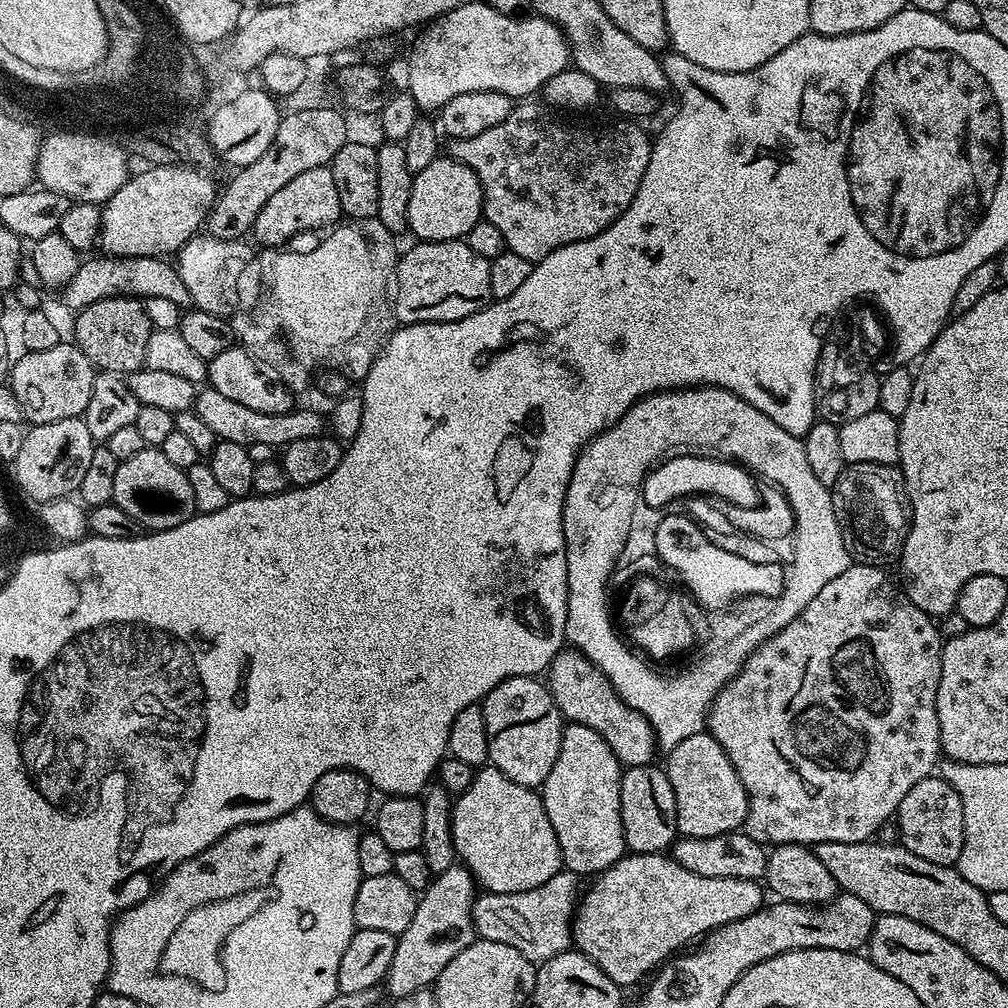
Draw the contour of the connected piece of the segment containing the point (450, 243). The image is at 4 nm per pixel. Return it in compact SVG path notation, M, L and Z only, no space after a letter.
M463 239L425 240L413 245L396 266L396 318L401 325L454 322L488 307L492 300L490 261L482 254L474 254Z

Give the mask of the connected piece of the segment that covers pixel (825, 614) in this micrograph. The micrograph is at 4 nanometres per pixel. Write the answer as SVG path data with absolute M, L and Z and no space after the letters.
M854 562L846 570L842 570L842 574L838 574L838 578L834 578L834 582L826 582L826 586L815 589L813 591L808 605L792 622L779 632L769 636L762 644L760 644L749 658L741 666L741 670L728 685L719 692L715 700L712 701L712 707L708 710L708 719L706 721L707 731L711 732L713 738L722 746L722 750L726 750L726 754L730 758L730 762L734 766L734 770L738 770L738 778L742 778L742 786L748 795L748 813L744 819L742 831L750 838L763 841L765 839L764 832L828 832L824 834L852 834L848 832L876 832L884 823L891 821L896 815L898 806L902 802L902 798L906 798L906 794L915 786L916 783L922 782L922 778L933 775L937 771L938 761L941 759L940 750L940 731L938 730L938 710L936 709L936 695L938 694L938 682L942 674L942 635L936 629L937 621L933 617L926 615L922 610L918 610L918 606L914 606L908 601L907 596L899 587L896 588L888 581L888 576L883 572L883 567L877 566L872 562Z

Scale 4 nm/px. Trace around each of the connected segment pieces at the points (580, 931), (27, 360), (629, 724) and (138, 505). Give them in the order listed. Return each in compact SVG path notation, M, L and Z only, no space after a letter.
M658 852L625 854L589 884L572 918L572 942L575 951L586 954L606 978L621 986L643 981L693 942L766 904L765 889L755 880L702 878L671 855Z
M61 342L50 350L25 351L23 355L17 360L15 357L11 365L10 387L22 406L24 420L33 425L83 417L97 373L90 358L86 358L86 354L82 354L82 350L72 342Z
M561 650L547 670L546 683L565 721L598 730L598 734L606 738L610 750L614 750L621 765L633 768L639 764L653 763L652 755L657 755L658 745L650 722L642 714L638 714L638 710L622 702L602 670L598 670L598 666L594 666L582 653Z
M145 446L141 452L134 454L134 458L121 460L118 475L114 478L112 503L126 510L130 518L140 523L141 529L154 532L170 530L197 515L187 471L169 462L166 454L162 454L156 446Z

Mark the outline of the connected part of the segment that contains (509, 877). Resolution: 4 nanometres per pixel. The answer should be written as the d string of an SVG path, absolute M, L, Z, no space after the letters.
M481 767L472 777L472 785L455 797L452 833L457 857L464 867L471 870L472 877L485 893L514 894L522 890L534 890L534 886L542 886L542 882L547 882L562 871L558 838L554 834L554 826L550 826L541 793L526 786L518 786L518 782L510 782L510 778L506 778L506 774L497 768Z

